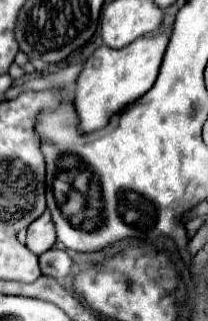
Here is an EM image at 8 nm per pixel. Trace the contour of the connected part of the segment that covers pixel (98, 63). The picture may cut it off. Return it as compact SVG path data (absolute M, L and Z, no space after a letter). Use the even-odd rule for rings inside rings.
M161 33L161 35L139 37L135 39L135 43L129 43L123 49L111 49L107 45L95 49L93 55L85 61L83 71L79 73L73 89L73 107L79 117L77 129L83 133L103 129L113 115L117 115L119 111L123 111L123 107L143 97L157 79L167 43L169 35Z

